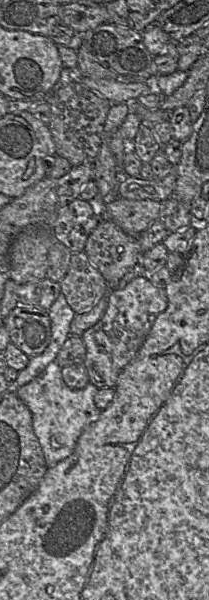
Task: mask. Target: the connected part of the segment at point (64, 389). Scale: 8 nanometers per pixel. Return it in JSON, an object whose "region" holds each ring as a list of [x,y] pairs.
{"region":[[[51,362],[45,370],[16,391],[16,395],[32,414],[33,430],[42,448],[48,468],[70,456],[86,427],[97,419],[100,410],[95,405],[97,388],[90,382],[82,389],[71,389],[63,381],[62,368]]]}

